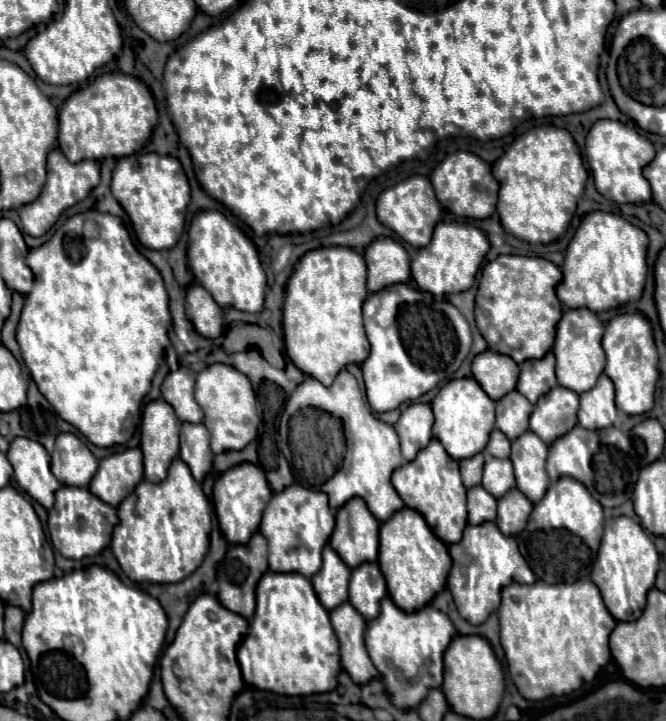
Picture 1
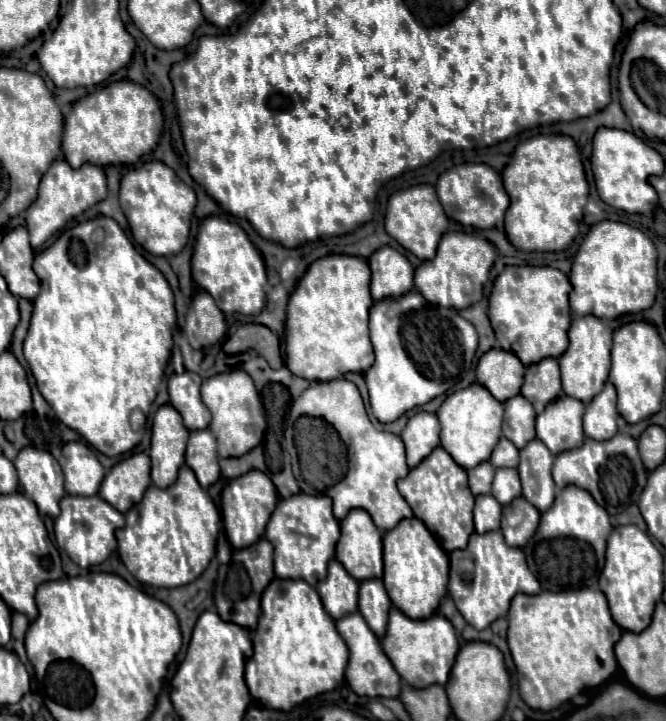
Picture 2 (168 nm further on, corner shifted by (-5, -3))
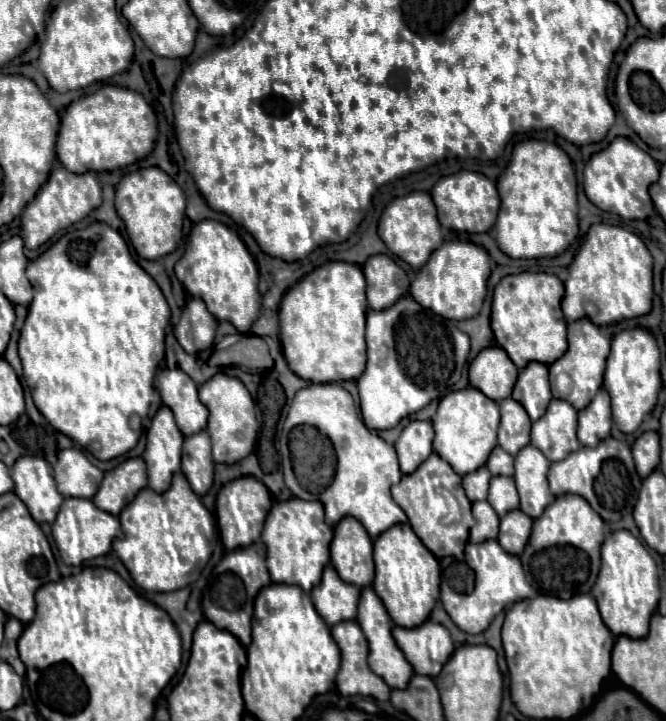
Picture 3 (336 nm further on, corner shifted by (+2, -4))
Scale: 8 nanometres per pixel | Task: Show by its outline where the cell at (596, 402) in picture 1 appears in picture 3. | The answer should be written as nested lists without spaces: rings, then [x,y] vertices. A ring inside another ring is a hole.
[[[601,387],[593,401],[579,411],[577,437],[581,445],[597,445],[597,441],[605,439],[611,433],[611,405],[609,395]]]

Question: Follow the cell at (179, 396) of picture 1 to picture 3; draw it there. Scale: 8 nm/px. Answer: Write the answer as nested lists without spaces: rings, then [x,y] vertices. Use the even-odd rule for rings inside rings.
[[[163,369],[157,375],[157,389],[163,403],[173,411],[183,435],[193,435],[207,425],[207,407],[197,397],[197,385],[181,369]]]

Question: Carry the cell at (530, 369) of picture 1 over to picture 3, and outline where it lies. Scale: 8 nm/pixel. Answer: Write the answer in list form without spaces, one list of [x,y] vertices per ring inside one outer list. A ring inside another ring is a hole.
[[[529,363],[517,379],[517,385],[511,395],[515,401],[519,401],[525,411],[529,413],[531,421],[537,421],[547,409],[547,403],[551,401],[551,389],[549,389],[549,371],[543,363]]]

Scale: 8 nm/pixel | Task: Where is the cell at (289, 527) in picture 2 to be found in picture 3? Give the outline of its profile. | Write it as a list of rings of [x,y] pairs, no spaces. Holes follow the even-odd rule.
[[[291,497],[289,501],[275,503],[265,521],[261,539],[267,545],[267,569],[273,583],[299,585],[309,593],[317,585],[317,581],[321,581],[321,569],[330,563],[330,545],[333,539],[333,529],[325,523],[321,501],[303,501],[303,499]]]

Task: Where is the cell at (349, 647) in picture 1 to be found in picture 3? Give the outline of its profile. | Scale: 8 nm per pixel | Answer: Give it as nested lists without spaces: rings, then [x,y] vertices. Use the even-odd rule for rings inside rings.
[[[341,621],[335,627],[331,627],[333,639],[337,641],[341,649],[341,669],[337,673],[337,689],[341,695],[363,695],[363,697],[373,697],[375,701],[389,701],[391,689],[389,685],[371,671],[367,657],[369,657],[369,645],[367,639],[359,627],[357,621]]]

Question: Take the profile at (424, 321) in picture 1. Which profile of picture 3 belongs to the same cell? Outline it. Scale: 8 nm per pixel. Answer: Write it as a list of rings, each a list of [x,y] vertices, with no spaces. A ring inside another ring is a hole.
[[[411,295],[383,311],[367,311],[367,367],[357,379],[361,416],[369,429],[391,429],[459,381],[469,355],[469,335],[453,321],[427,311]]]

